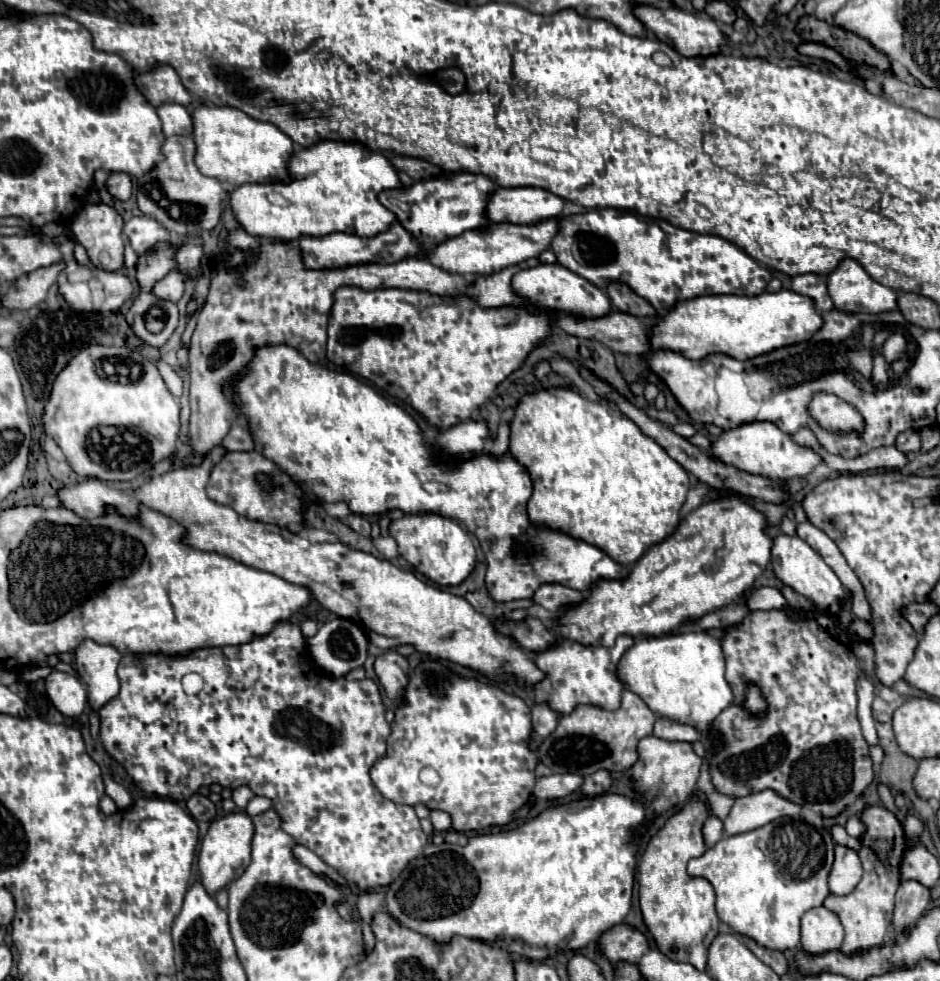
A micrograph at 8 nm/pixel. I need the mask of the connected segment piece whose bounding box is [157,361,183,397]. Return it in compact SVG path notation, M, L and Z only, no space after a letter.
M159 361L157 367L159 367L159 371L161 371L161 375L163 375L169 391L171 391L175 397L181 397L181 393L183 393L183 381L181 381L181 377L179 377L167 363L163 363L163 361Z

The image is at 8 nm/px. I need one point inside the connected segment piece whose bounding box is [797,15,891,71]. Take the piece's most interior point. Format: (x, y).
(852, 47)

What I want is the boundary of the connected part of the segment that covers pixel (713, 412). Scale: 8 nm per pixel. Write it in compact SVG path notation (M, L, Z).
M657 349L657 351L649 351L645 355L645 361L649 365L649 369L661 377L661 381L669 387L669 391L673 393L673 397L677 399L677 403L681 403L685 407L685 411L689 415L693 415L695 421L699 423L713 423L721 429L729 427L729 419L721 417L717 413L717 393L715 393L715 375L717 375L717 365L715 363L707 363L707 359L699 359L699 361L691 361L681 353L675 351L667 351L667 349Z

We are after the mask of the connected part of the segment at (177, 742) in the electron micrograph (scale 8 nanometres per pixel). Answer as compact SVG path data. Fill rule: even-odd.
M289 621L279 623L269 635L253 639L251 643L245 645L231 645L231 647L213 647L213 649L197 649L191 651L187 657L175 655L163 655L163 653L127 653L123 655L117 675L121 681L121 691L117 697L113 697L109 703L105 703L99 709L99 717L101 717L101 741L105 751L119 761L127 773L133 777L133 781L151 795L159 795L171 801L187 801L191 795L197 793L199 787L203 785L221 785L221 787L241 787L247 785L255 795L261 797L269 797L273 801L273 809L281 815L283 819L283 829L303 847L311 849L313 853L317 853L327 865L331 865L343 879L347 879L349 883L357 885L359 889L375 889L375 887L383 887L389 885L403 869L409 861L413 861L417 855L421 855L423 847L429 843L427 835L421 831L419 819L413 811L413 807L409 805L397 805L393 801L387 801L371 783L369 777L369 769L371 765L381 759L385 755L387 749L387 737L391 733L389 723L385 721L385 709L381 703L381 695L379 695L379 687L371 681L371 679L363 679L363 681L349 681L345 677L333 679L333 677L321 677L315 675L315 671L309 669L309 665L305 665L303 657L303 649L293 649L293 645L305 645L305 637L301 635L301 627ZM185 673L199 673L205 679L203 689L199 691L199 695L185 695L183 687L181 687L181 677ZM155 753L165 753L165 767L155 759Z

